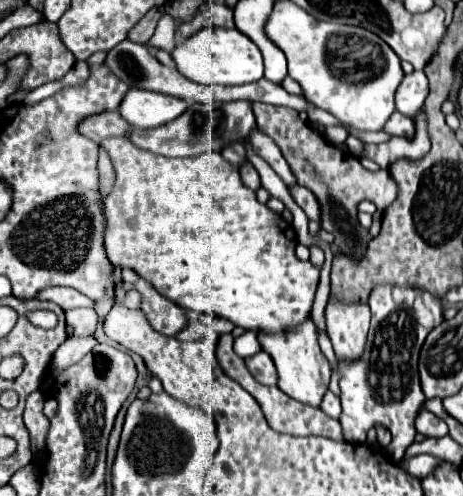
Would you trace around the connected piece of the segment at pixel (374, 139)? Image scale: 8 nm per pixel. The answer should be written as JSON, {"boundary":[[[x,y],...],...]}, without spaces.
{"boundary":[[[347,127],[347,131],[349,133],[353,133],[353,135],[357,135],[363,143],[385,143],[385,141],[389,141],[393,135],[385,135],[385,131],[379,131],[379,133],[359,133],[359,131],[355,131],[355,129],[351,129],[351,127]]]}

